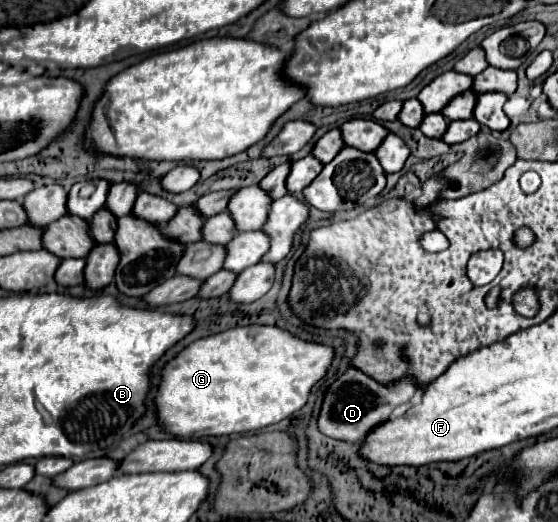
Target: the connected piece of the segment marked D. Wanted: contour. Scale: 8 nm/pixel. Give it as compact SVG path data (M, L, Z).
M348 369L326 389L322 409L320 409L320 415L318 415L318 429L326 437L332 437L332 439L338 439L338 441L350 441L350 443L360 441L376 425L390 419L392 411L398 405L406 403L418 389L420 389L420 385L412 375L406 375L398 381L394 381L394 383L382 385L376 379L372 379L370 375L366 375L358 369Z

